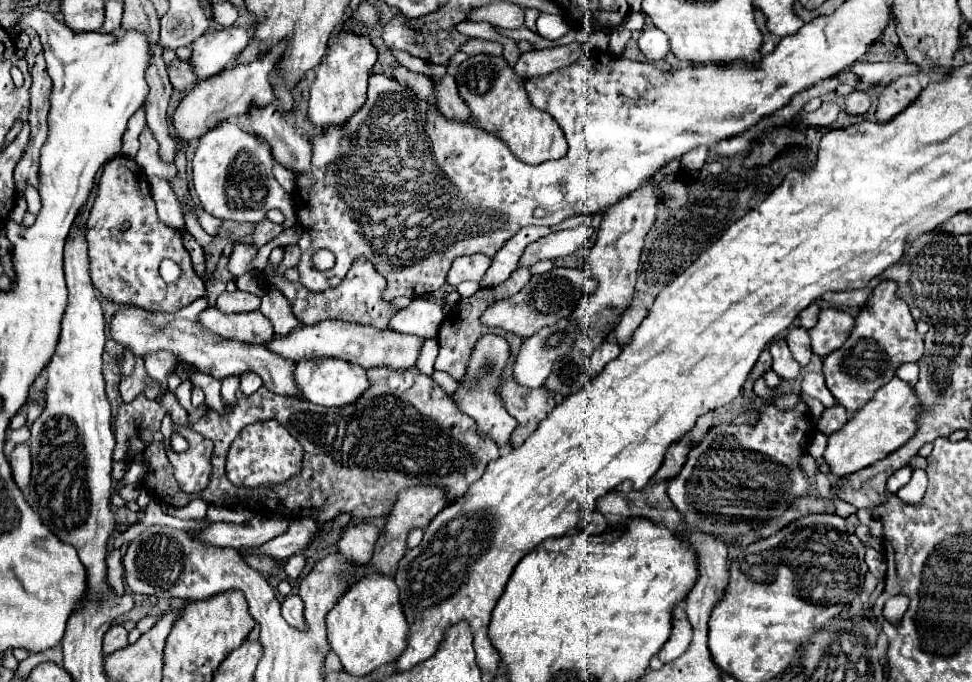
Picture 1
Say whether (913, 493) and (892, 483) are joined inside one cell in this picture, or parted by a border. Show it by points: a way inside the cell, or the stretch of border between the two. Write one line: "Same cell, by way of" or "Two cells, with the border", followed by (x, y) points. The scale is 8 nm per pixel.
Two cells, with the border (895, 495), (901, 488), (903, 488), (903, 486), (906, 486), (911, 481), (913, 469)

